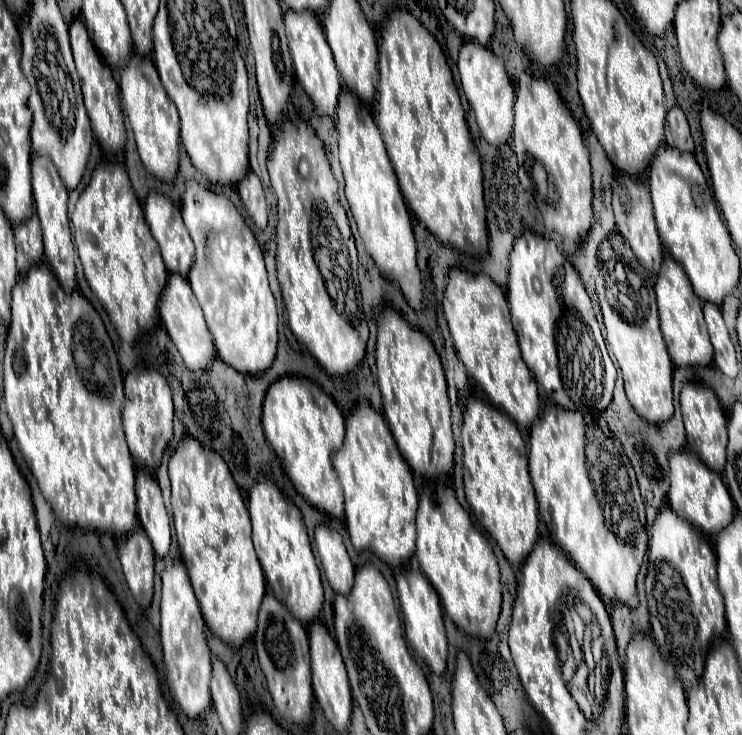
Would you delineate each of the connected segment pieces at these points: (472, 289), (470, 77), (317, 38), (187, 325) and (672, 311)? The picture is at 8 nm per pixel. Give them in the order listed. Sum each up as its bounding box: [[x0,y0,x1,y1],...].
[[442,269,540,427],[458,41,514,145],[284,11,340,117],[160,275,216,371],[654,257,712,367]]

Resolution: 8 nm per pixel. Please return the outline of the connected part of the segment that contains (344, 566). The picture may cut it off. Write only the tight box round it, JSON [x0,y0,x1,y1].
[314,525,354,595]

